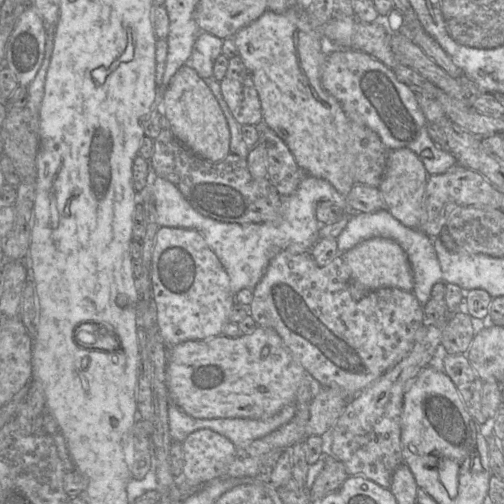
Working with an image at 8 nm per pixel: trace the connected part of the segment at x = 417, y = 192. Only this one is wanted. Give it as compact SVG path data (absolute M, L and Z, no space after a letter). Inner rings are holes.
M408 148L388 150L384 178L378 189L385 202L386 210L406 227L420 229L428 177L429 174L420 158L413 151Z

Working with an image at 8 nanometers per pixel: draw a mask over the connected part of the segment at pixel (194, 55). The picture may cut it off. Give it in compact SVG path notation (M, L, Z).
M207 32L198 34L193 45L189 65L195 69L202 79L213 76L214 61L222 54L223 40Z

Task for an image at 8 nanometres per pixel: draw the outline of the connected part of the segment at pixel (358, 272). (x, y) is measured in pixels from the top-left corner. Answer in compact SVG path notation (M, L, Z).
M379 237L365 240L340 256L350 269L350 292L356 301L381 288L413 291L414 276L407 255L393 240Z

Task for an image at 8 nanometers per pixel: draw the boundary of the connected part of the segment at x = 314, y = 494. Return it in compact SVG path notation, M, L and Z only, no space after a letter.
M326 454L324 467L308 491L312 503L320 502L327 494L339 490L348 477L344 464L332 454Z

